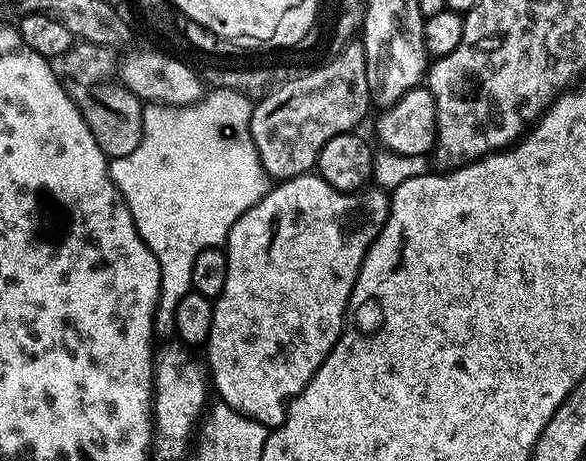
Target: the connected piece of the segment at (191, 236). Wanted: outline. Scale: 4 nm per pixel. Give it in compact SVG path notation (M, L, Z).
M213 89L193 106L144 106L142 140L130 156L113 158L108 174L130 208L130 216L142 240L154 252L160 269L160 299L156 305L157 331L172 330L174 308L182 296L193 293L192 273L198 252L215 250L228 241L230 228L270 189L268 173L262 168L256 145L252 139L250 120L254 102L236 91Z

